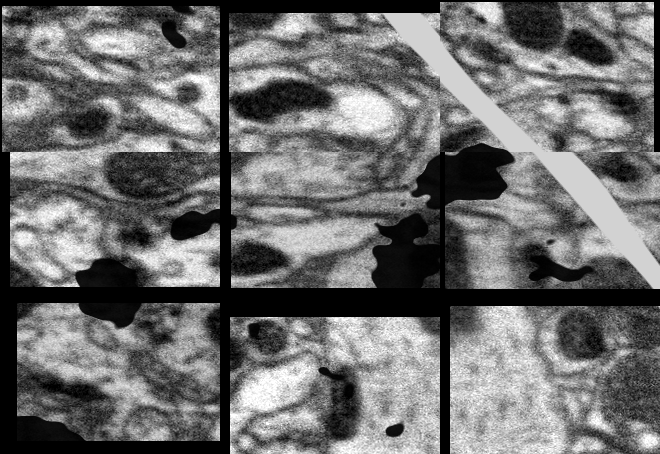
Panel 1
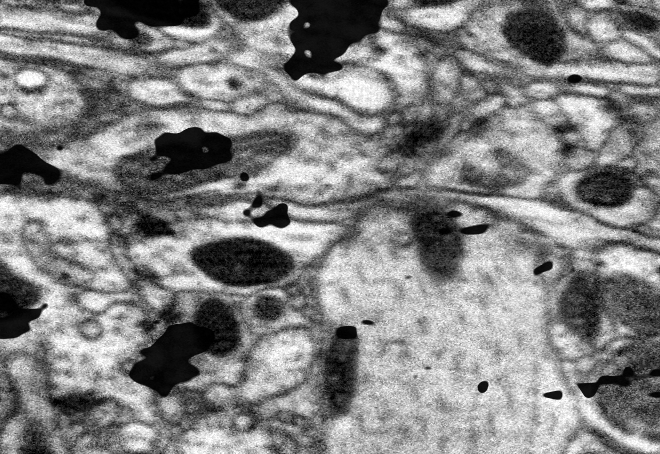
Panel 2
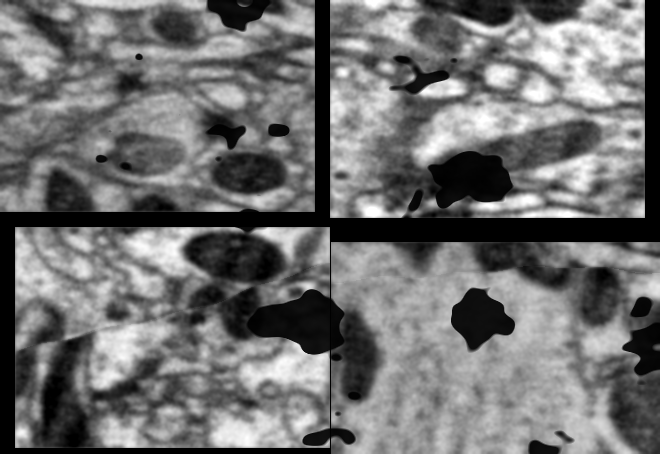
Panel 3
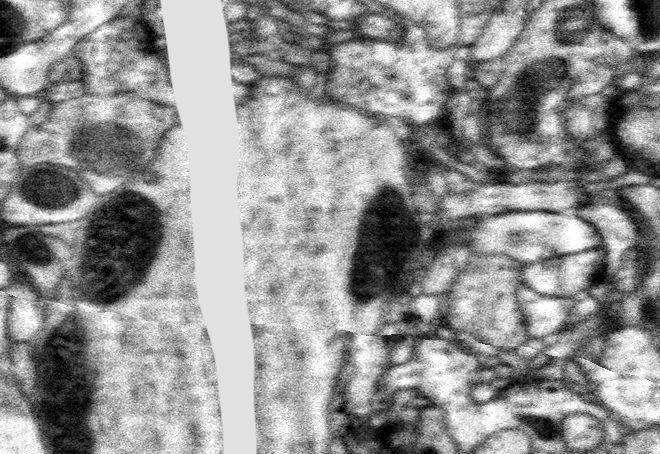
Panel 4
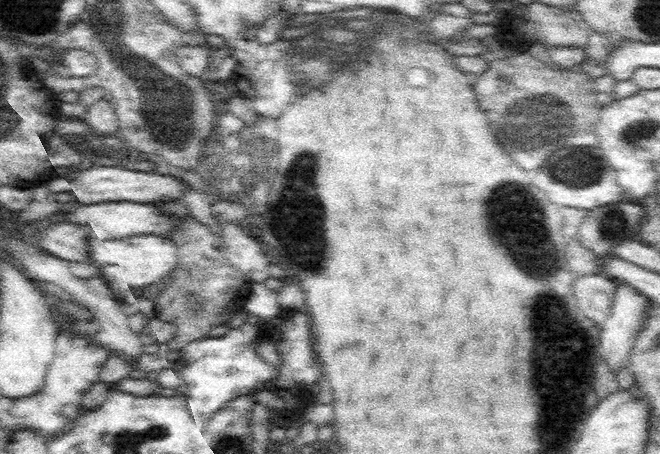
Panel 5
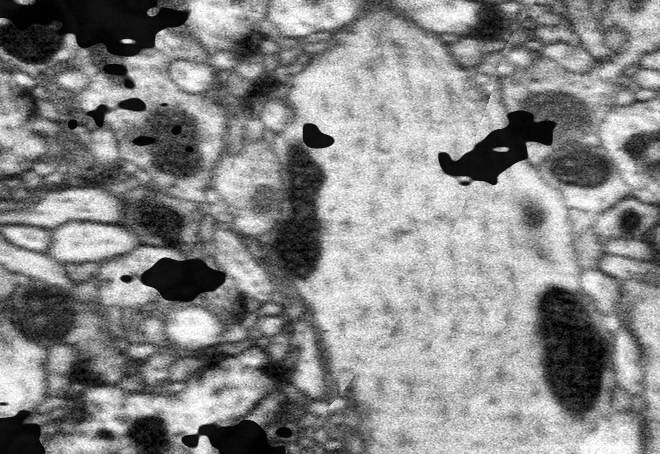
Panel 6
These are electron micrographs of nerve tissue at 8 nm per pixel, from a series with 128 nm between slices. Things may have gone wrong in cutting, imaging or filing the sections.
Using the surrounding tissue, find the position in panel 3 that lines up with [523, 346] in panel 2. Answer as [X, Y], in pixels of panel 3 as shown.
[539, 358]

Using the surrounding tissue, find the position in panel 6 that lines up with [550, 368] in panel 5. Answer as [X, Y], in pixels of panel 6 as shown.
[563, 370]

